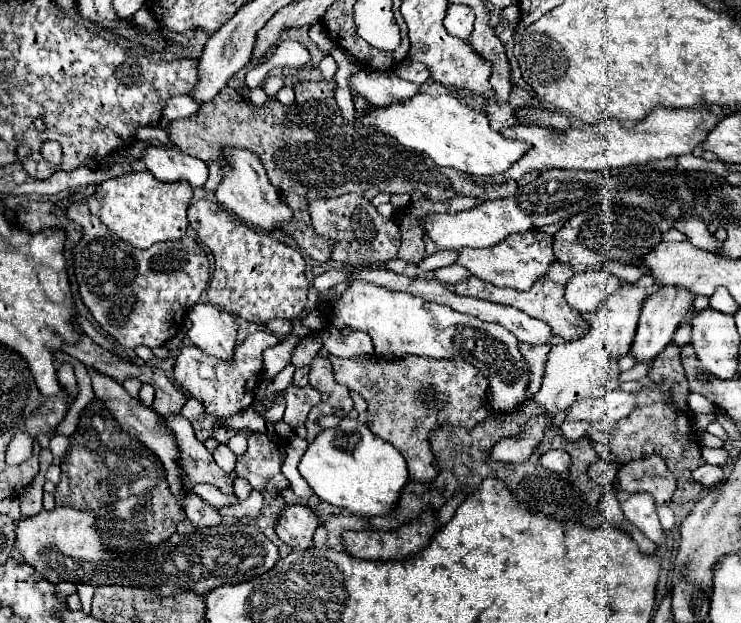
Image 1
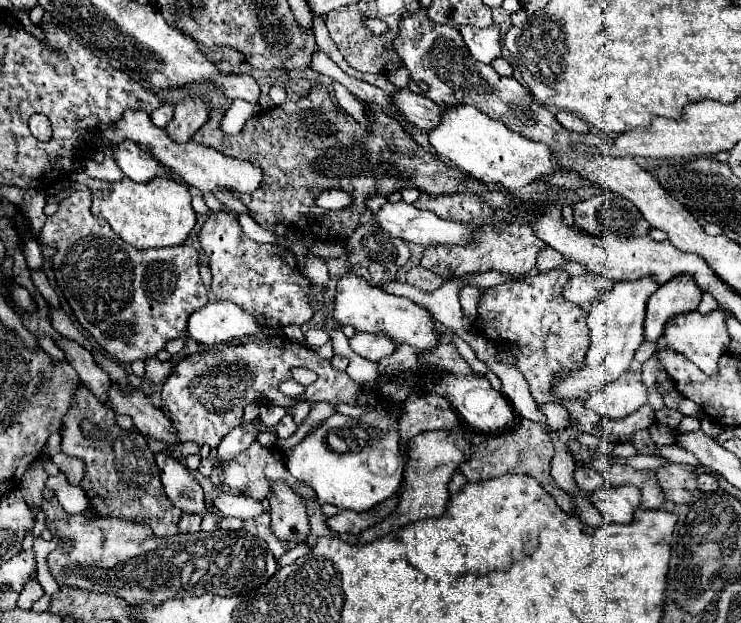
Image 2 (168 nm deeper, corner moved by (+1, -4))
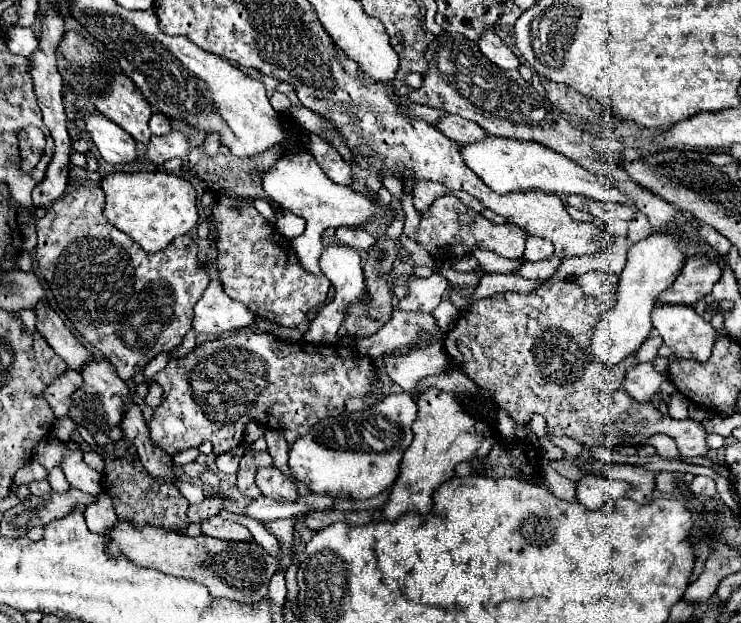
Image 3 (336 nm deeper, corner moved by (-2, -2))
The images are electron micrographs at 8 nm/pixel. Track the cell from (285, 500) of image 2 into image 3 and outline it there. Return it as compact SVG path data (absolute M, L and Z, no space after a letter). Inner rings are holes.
M276 466L260 468L256 472L256 484L264 496L274 500L296 500L300 496L294 480L282 474Z

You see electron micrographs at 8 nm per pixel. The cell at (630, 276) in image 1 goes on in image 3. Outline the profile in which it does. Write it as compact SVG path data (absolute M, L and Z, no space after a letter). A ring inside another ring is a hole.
M550 256L546 260L540 260L540 262L530 262L530 260L524 260L524 264L518 268L518 274L522 278L540 278L540 280L546 280L550 278L560 266L560 260L556 256Z

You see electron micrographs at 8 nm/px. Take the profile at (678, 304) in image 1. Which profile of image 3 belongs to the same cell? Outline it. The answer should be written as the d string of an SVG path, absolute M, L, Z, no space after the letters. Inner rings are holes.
M708 254L690 256L682 272L674 280L674 284L658 296L658 302L694 306L712 290L712 286L720 280L720 276L722 276L722 266L718 258Z

